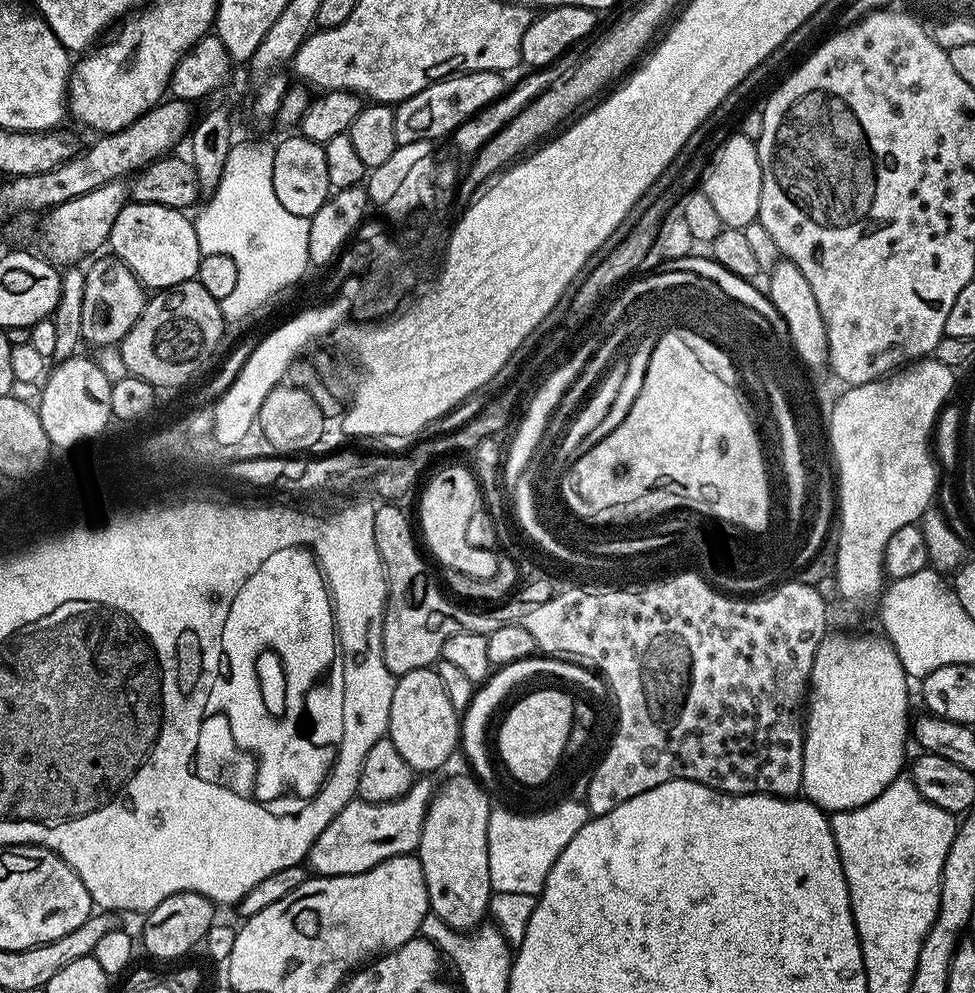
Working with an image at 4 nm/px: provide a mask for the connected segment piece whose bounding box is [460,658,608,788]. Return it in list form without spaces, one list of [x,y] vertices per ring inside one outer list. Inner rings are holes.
[[[529,658],[519,660],[516,663],[505,664],[499,667],[476,691],[475,698],[471,700],[471,704],[467,711],[463,713],[461,721],[461,749],[470,760],[473,768],[473,775],[486,788],[491,788],[496,782],[496,774],[488,754],[486,746],[486,726],[497,710],[498,706],[503,702],[504,698],[524,679],[532,674],[550,674],[556,678],[572,682],[582,689],[590,692],[594,696],[607,695],[608,687],[604,678],[600,674],[581,663],[574,660],[564,658],[555,658],[556,660],[548,660],[550,658]]]

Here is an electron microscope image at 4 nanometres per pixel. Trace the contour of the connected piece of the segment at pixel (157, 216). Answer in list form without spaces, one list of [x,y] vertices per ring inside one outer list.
[[[125,204],[112,227],[111,251],[134,273],[148,290],[172,288],[176,284],[197,279],[202,257],[195,223],[184,217],[179,208],[166,205]]]

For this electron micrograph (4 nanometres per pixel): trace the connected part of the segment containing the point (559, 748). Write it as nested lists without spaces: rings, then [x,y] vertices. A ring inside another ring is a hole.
[[[540,688],[529,696],[524,696],[504,716],[500,724],[500,737],[496,744],[500,747],[500,760],[508,767],[508,772],[520,784],[544,784],[556,772],[560,759],[565,759],[567,739],[570,738],[572,719],[575,714],[573,697],[559,692],[556,688]]]

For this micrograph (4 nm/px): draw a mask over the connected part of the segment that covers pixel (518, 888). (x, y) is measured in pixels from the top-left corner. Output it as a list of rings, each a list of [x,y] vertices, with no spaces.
[[[566,798],[554,808],[538,814],[516,814],[506,808],[493,807],[487,823],[487,862],[490,865],[490,882],[494,892],[519,892],[540,895],[554,862],[570,840],[590,819],[583,801]]]

